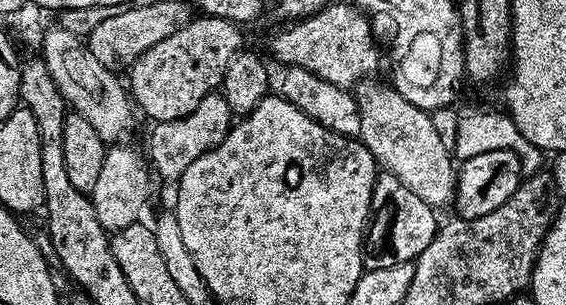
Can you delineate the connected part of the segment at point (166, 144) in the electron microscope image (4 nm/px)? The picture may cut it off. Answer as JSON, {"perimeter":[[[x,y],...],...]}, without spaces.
{"perimeter":[[[220,91],[207,94],[203,103],[199,103],[199,107],[195,107],[195,111],[191,111],[191,115],[183,115],[183,119],[154,124],[153,130],[149,133],[147,157],[156,176],[158,173],[165,181],[180,182],[183,171],[187,171],[187,167],[191,167],[191,163],[195,163],[195,159],[199,159],[199,155],[211,151],[219,143],[223,143],[223,139],[229,134],[229,130],[233,128],[234,124],[235,115],[227,103],[225,94]]]}

